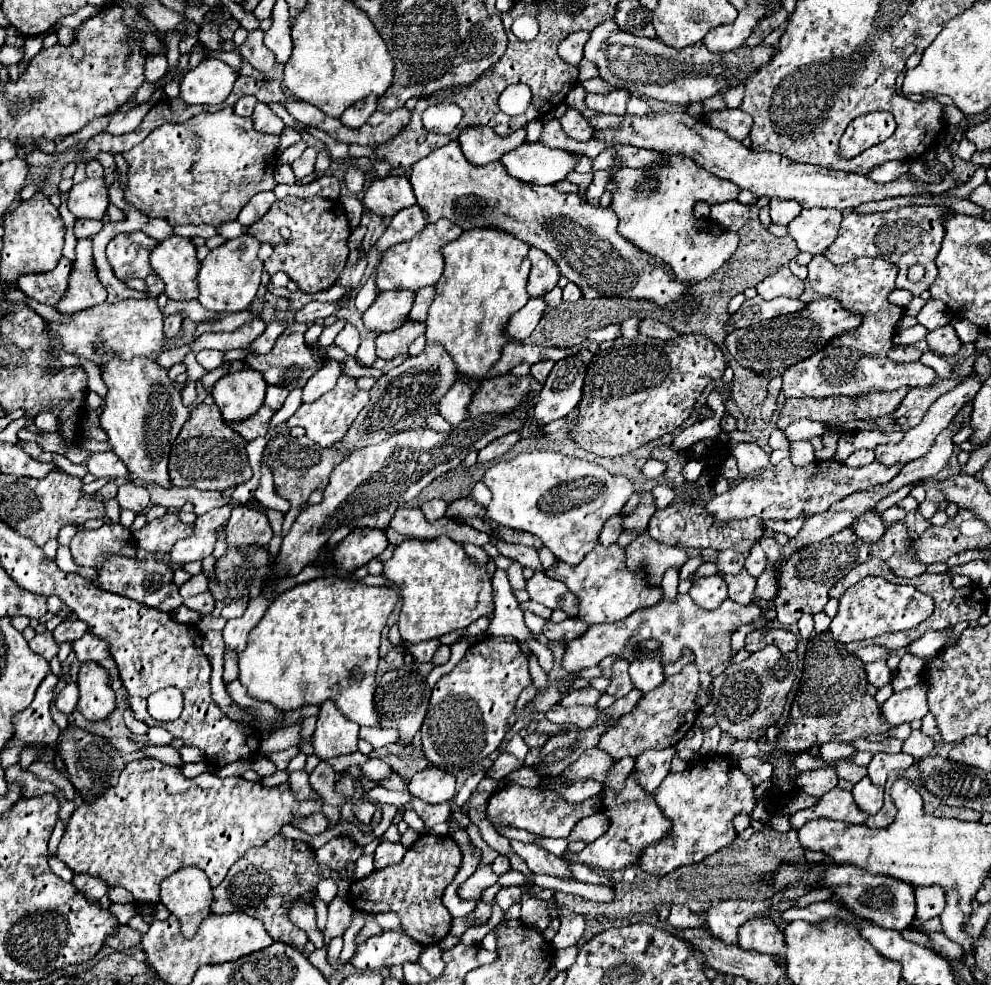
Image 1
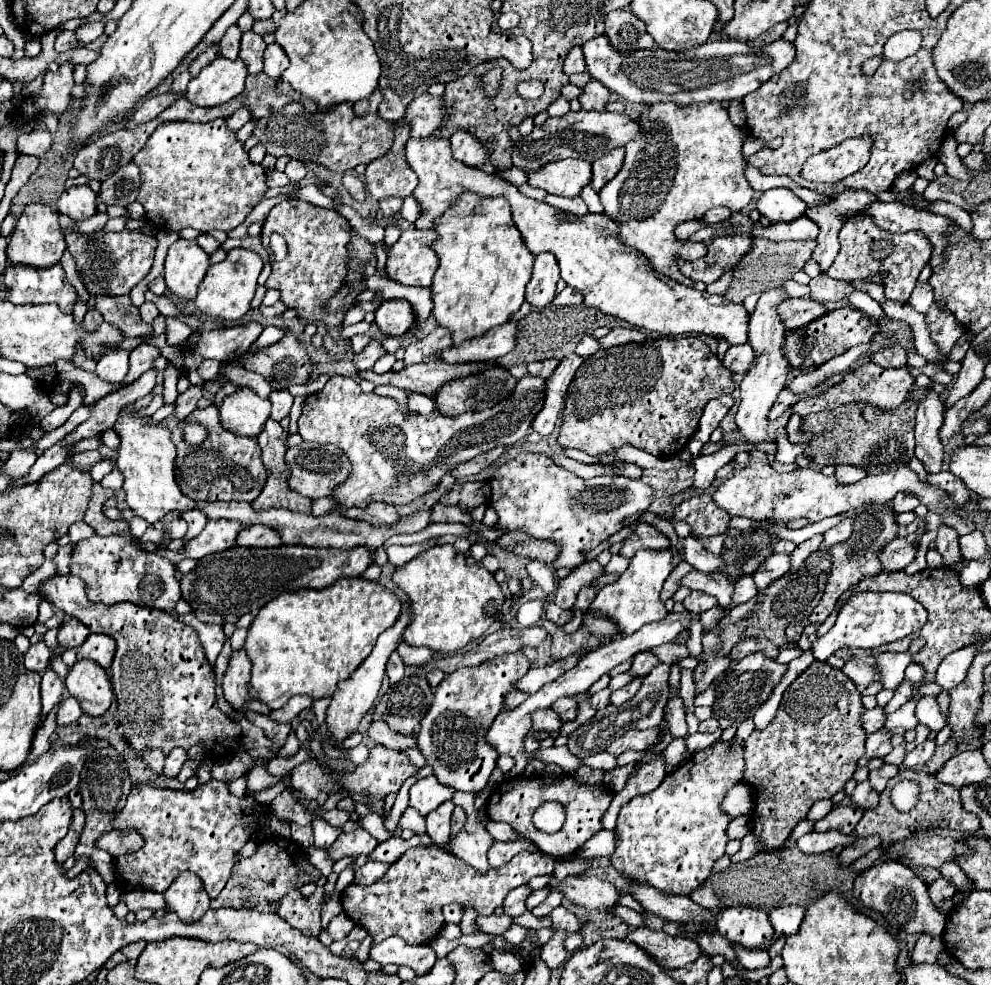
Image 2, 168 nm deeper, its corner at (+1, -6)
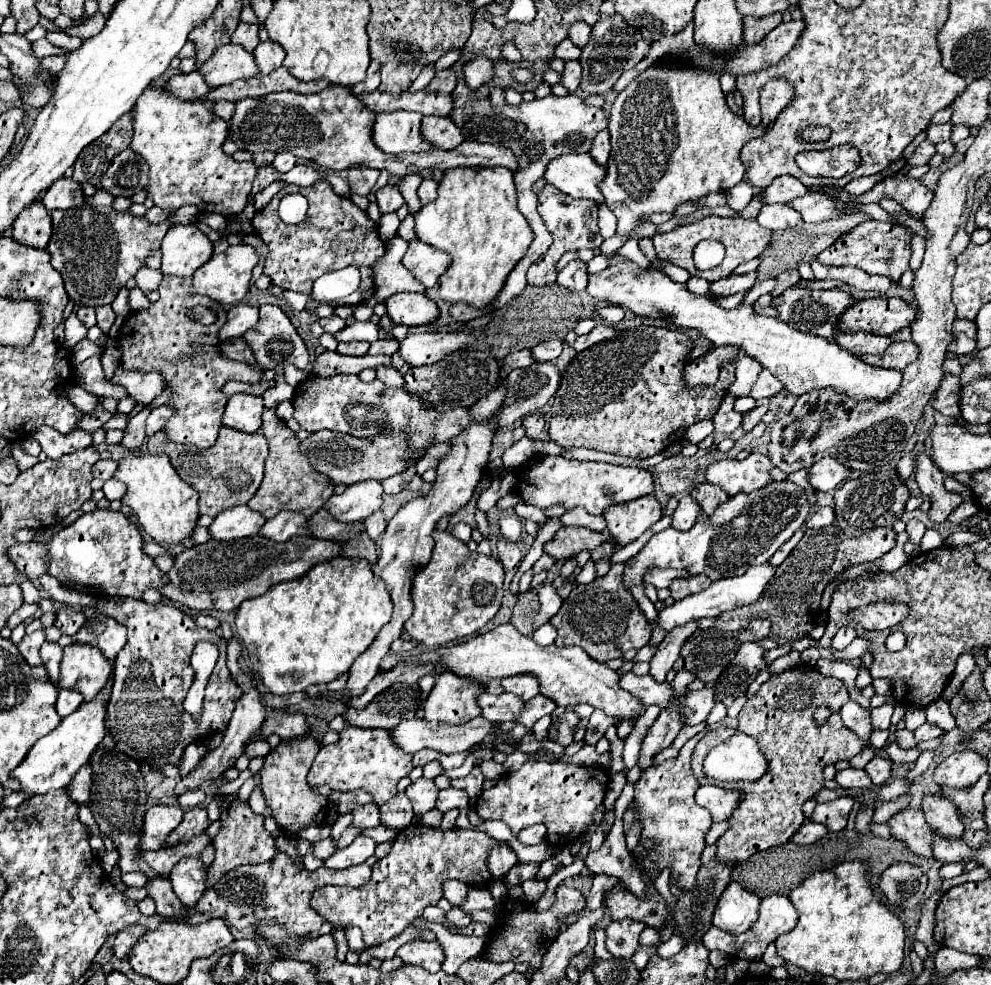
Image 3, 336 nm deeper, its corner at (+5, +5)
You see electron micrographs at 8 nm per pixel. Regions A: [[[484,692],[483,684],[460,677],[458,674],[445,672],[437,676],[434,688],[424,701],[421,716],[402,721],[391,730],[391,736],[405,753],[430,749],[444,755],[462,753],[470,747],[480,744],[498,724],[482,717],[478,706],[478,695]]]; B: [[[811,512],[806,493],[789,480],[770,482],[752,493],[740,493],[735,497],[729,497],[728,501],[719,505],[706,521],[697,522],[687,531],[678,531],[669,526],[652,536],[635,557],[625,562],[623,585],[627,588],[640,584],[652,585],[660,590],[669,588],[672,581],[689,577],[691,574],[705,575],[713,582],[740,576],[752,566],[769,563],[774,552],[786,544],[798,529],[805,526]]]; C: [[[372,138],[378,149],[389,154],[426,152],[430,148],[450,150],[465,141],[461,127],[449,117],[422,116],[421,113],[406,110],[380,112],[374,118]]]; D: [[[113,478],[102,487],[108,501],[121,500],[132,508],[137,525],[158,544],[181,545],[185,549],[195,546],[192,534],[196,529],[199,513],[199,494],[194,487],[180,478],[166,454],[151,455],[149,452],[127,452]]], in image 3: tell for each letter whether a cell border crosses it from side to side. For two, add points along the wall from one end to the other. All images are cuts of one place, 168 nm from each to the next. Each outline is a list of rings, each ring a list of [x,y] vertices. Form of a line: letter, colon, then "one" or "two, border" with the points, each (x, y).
A: two, border (420, 716), (431, 721), (447, 721), (451, 723), (461, 723), (475, 716), (480, 716)
B: two, border (690, 574), (683, 568), (653, 567), (644, 572), (643, 583)
C: two, border (423, 116), (420, 121), (420, 135), (431, 147)
D: two, border (113, 478), (122, 481), (126, 486), (126, 491), (121, 499)

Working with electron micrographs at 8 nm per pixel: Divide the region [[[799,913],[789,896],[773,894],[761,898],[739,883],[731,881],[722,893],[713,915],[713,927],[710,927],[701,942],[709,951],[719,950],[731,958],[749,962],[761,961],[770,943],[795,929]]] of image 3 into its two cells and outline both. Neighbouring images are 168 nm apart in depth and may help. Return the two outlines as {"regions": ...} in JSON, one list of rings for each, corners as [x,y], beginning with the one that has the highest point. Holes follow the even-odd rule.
{"regions":[[[[731,881],[722,893],[713,915],[713,926],[727,933],[748,931],[758,918],[761,897]]],[[[773,894],[769,897],[761,898],[759,905],[758,918],[756,918],[754,924],[748,931],[740,934],[732,934],[718,929],[718,927],[710,927],[701,942],[709,951],[719,950],[728,955],[731,958],[744,959],[749,962],[761,961],[766,951],[766,948],[770,943],[773,943],[786,933],[795,929],[799,913],[789,896]]]]}

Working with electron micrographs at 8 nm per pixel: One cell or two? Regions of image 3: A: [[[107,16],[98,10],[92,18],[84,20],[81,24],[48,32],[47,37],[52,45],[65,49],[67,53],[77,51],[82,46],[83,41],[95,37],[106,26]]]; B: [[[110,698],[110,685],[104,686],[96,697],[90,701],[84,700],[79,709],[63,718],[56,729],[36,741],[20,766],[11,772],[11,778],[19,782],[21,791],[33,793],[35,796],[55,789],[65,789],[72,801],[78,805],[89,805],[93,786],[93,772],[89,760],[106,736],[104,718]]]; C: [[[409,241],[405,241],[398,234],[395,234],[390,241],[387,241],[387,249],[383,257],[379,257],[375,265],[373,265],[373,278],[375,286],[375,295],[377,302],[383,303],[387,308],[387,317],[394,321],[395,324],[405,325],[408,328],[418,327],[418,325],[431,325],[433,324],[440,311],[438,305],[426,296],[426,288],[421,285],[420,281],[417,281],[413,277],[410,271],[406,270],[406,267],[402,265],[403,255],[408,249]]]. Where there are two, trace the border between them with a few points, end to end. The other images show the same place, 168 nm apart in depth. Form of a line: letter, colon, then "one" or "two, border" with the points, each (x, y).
A: two, border (60, 31), (71, 36), (77, 36), (82, 41)
B: two, border (88, 762), (73, 775), (65, 788)
C: two, border (424, 293), (399, 291), (394, 293), (385, 303)

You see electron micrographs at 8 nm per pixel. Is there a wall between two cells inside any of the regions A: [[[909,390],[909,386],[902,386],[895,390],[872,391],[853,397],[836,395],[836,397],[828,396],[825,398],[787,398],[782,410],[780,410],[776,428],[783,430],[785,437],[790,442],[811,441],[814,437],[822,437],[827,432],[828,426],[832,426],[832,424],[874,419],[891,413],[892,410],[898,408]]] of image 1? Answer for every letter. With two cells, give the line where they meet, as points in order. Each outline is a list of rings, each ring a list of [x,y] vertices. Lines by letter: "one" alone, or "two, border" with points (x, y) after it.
A: two, border (827, 428), (821, 421), (803, 417), (793, 421), (783, 431)

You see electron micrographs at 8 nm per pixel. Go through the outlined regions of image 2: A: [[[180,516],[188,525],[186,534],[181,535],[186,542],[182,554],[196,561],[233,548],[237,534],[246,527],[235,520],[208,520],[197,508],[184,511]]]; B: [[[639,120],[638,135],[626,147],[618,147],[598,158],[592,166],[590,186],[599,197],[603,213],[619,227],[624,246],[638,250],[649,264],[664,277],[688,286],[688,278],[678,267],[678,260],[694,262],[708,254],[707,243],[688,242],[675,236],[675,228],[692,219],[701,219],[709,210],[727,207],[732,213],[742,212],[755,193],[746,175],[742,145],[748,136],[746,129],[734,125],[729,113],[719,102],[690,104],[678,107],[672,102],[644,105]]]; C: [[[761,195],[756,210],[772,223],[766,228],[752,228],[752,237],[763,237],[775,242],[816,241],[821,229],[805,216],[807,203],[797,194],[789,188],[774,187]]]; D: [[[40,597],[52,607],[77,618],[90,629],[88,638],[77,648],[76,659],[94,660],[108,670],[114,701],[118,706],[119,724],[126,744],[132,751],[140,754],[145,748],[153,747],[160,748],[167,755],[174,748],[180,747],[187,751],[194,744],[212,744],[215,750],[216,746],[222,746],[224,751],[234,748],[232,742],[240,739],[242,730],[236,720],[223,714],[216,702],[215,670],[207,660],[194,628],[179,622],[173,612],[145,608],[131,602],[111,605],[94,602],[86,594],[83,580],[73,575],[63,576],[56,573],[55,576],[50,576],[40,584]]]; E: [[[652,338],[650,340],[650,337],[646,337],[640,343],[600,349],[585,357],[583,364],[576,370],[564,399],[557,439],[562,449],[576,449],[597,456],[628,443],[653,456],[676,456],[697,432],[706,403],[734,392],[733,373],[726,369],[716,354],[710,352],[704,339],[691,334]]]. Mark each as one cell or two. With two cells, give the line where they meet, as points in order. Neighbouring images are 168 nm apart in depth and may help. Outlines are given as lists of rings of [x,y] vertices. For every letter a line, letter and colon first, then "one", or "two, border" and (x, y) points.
A: two, border (208, 520), (202, 529), (186, 542)
B: two, border (625, 147), (625, 156), (622, 160), (621, 168), (599, 190), (599, 193)
C: two, border (804, 215), (787, 221), (771, 224)
D: two, border (91, 633), (105, 633), (115, 642), (114, 654), (108, 670)
E: one

